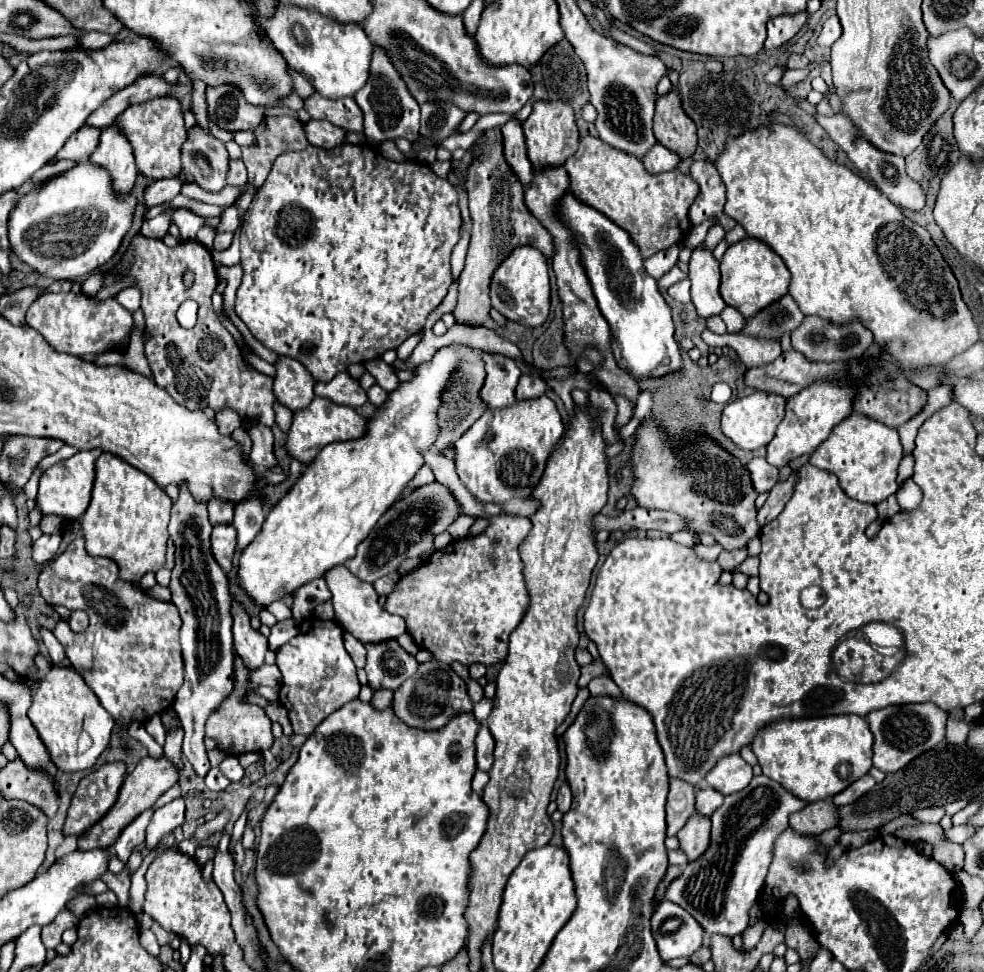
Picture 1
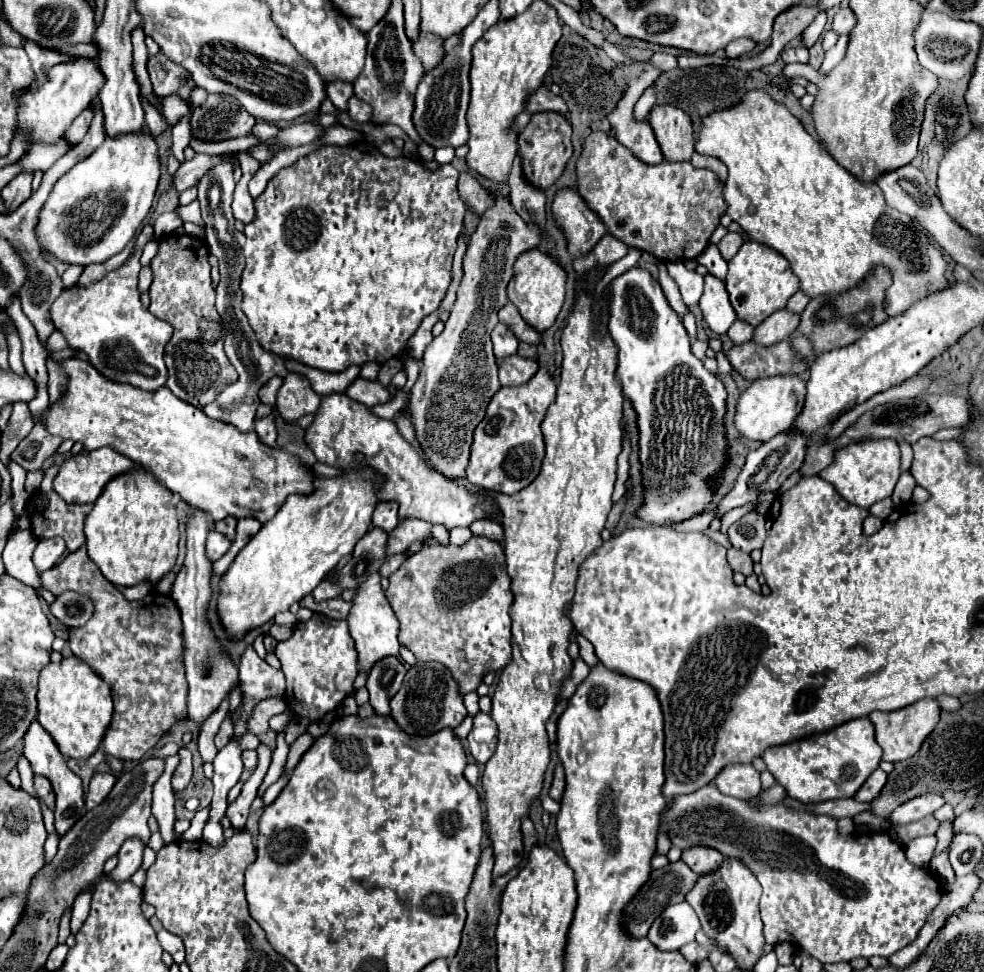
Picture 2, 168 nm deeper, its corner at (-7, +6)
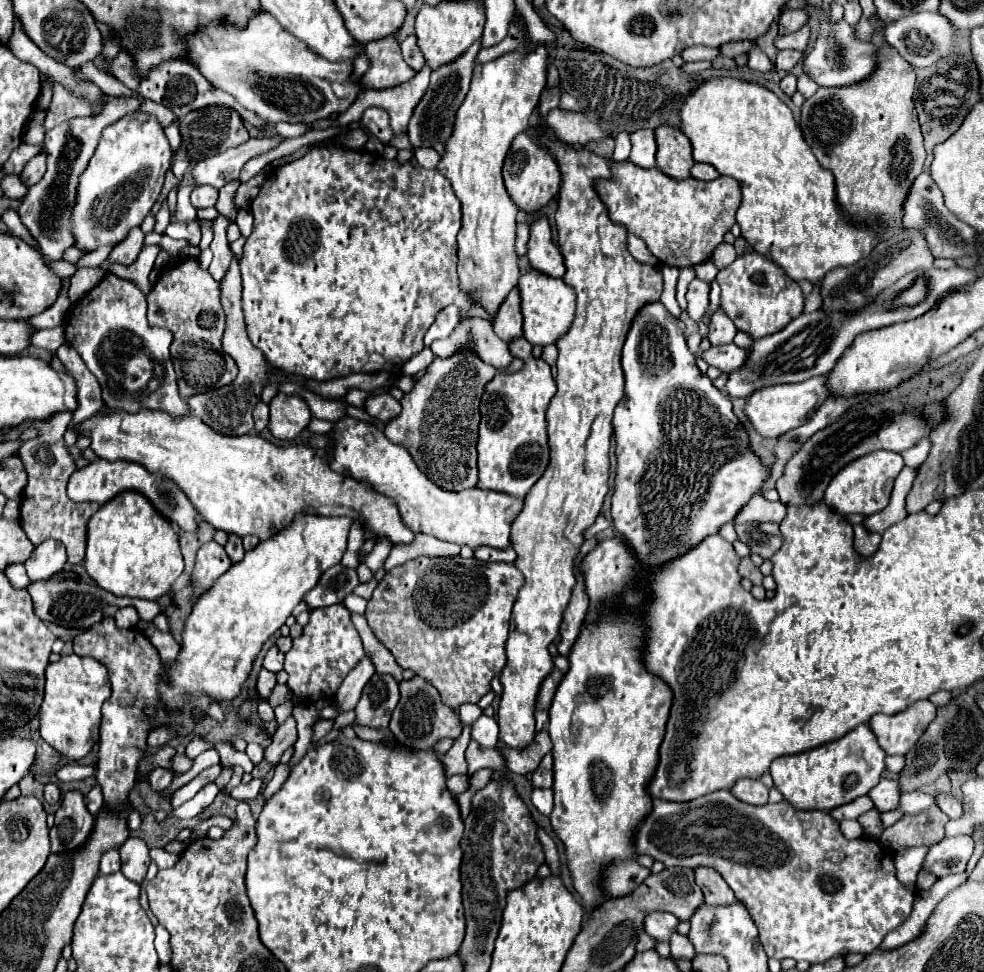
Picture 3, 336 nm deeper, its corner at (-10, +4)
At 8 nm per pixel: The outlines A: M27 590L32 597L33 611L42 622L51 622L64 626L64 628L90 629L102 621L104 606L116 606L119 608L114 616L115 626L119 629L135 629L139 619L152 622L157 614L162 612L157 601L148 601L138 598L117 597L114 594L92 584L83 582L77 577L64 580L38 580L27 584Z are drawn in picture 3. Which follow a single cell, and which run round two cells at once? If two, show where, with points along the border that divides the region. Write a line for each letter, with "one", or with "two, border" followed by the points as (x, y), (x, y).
A: two, border (119, 609), (131, 605), (136, 610), (139, 618)

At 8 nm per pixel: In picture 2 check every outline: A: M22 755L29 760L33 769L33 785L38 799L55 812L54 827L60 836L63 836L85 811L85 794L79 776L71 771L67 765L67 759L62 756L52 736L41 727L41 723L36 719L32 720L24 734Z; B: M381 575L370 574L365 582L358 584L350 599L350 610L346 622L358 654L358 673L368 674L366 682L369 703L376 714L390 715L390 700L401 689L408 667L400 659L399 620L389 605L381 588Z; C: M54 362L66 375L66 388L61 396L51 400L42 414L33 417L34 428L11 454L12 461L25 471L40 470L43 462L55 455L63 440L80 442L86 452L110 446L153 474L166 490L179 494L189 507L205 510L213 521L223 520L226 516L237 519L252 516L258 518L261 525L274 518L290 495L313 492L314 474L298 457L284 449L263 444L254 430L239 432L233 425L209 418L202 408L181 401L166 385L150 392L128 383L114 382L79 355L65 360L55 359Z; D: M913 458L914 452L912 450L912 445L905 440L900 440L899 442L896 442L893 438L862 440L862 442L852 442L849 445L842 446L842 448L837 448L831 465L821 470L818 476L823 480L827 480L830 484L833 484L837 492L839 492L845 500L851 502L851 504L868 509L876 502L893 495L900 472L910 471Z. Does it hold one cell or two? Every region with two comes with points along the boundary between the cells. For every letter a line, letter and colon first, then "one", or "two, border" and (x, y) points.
A: two, border (34, 775), (43, 775), (50, 782), (55, 795), (54, 810)
B: two, border (398, 657), (396, 655), (387, 655), (379, 659), (370, 668), (368, 673)
C: two, border (34, 423), (40, 422), (50, 433), (58, 435), (62, 440)
D: two, border (898, 442), (900, 468), (902, 470)

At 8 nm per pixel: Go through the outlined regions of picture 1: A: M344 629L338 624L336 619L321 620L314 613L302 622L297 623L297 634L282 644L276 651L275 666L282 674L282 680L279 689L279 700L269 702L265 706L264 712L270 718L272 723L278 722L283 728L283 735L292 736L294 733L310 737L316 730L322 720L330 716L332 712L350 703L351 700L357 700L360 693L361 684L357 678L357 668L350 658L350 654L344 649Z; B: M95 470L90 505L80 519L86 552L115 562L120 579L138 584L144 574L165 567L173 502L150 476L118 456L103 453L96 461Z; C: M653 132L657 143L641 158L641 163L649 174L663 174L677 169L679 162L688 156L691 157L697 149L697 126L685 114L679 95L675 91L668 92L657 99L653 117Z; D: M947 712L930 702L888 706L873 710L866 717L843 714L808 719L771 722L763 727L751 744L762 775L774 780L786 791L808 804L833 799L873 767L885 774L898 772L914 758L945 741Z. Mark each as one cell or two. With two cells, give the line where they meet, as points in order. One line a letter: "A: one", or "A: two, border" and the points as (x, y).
A: two, border (278, 700), (287, 711), (290, 725), (295, 732)
B: one
C: two, border (657, 143), (673, 151), (680, 160)
D: two, border (866, 717), (865, 720), (873, 740), (873, 766)

